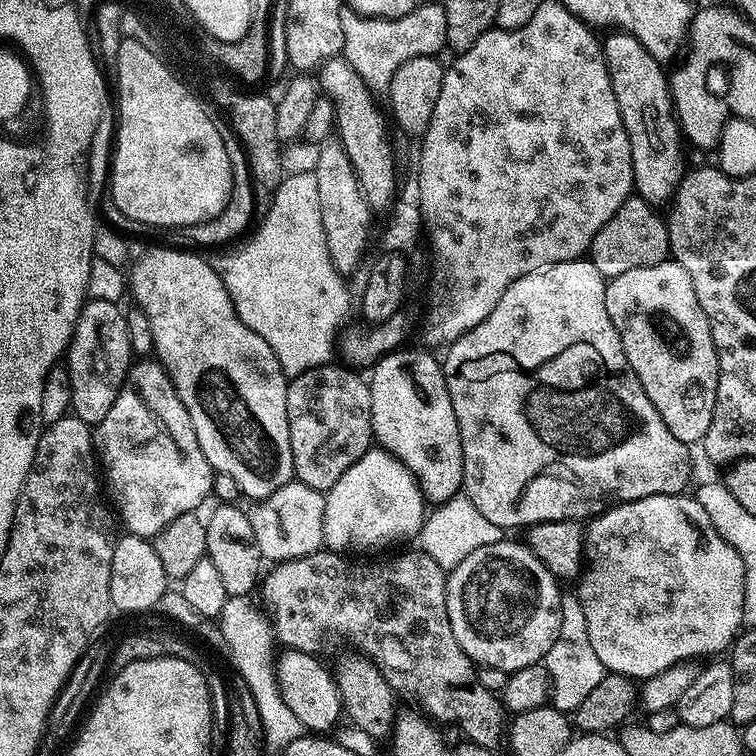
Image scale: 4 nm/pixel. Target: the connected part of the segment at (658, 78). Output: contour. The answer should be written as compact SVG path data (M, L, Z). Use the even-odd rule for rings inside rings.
M613 31L612 36L603 37L604 61L608 67L608 73L614 86L614 98L618 98L618 110L622 114L622 122L626 126L626 134L630 138L630 154L632 155L632 183L635 195L648 201L653 206L671 201L674 189L680 185L680 179L684 177L686 165L684 165L684 148L680 145L682 133L680 121L676 119L676 110L672 107L672 89L669 77L664 76L661 61L649 54L646 46L638 42L629 32Z

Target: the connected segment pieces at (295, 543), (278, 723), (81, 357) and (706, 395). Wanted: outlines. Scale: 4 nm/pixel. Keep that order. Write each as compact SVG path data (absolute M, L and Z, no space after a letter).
M293 482L251 505L248 521L254 530L260 555L265 561L297 560L312 552L321 551L324 542L324 497L325 493Z
M229 596L224 609L220 611L218 623L222 634L226 638L229 649L235 650L243 642L244 636L252 636L253 644L249 652L244 652L240 656L239 679L246 682L250 694L254 696L254 703L258 710L258 717L261 718L261 730L263 732L263 747L272 754L279 754L290 742L294 742L300 736L305 735L306 729L303 722L286 706L286 702L280 693L280 687L276 684L276 671L274 669L274 652L272 656L272 644L274 645L273 628L274 625L263 611L252 605L253 601L247 596Z
M89 299L80 309L76 329L66 353L68 381L72 387L71 411L90 426L98 425L106 418L114 398L119 394L128 377L128 370L134 363L134 353L128 337L128 321L120 313L119 303Z
M669 258L654 266L613 276L606 283L606 314L610 314L610 322L614 322L618 338L622 338L622 350L638 382L642 382L642 390L646 390L658 414L662 414L662 422L670 426L670 434L683 444L699 445L706 430L710 430L710 418L714 418L720 363L706 310L702 310L702 302L698 302L698 294L694 294L690 274L686 274L675 258Z

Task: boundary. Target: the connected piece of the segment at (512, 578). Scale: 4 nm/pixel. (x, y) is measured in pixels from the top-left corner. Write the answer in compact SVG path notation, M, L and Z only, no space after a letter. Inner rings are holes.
M505 538L488 546L478 546L478 550L474 550L472 554L466 554L466 558L462 558L462 562L458 562L458 566L450 569L447 573L447 578L446 610L450 618L450 626L454 630L454 638L458 638L458 646L462 646L462 650L469 656L473 664L485 668L497 668L511 674L522 670L526 666L543 661L545 654L550 650L550 646L554 646L554 642L558 638L558 630L562 622L562 614L560 613L562 589L560 589L561 585L556 577L552 576L550 570L546 570L546 566L542 561L528 549L527 543L520 542L520 544L515 544L511 538Z

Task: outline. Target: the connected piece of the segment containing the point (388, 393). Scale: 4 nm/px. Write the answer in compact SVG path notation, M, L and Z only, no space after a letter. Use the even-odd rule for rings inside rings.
M428 350L404 351L385 354L371 369L368 389L372 434L383 451L389 452L412 472L425 501L437 505L457 495L464 482L460 431L450 402L450 390L446 390L441 361L435 360L432 357L435 355Z

